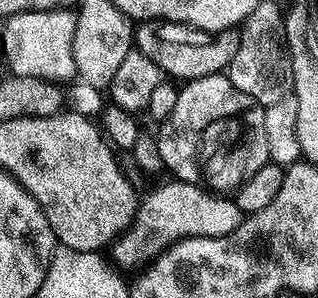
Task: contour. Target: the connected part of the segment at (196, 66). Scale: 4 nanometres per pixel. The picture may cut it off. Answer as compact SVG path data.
M143 21L135 28L134 45L144 55L148 55L148 59L152 59L152 63L156 63L156 67L160 67L167 78L185 83L229 70L238 46L238 29L226 29L223 33L206 33L190 25Z

